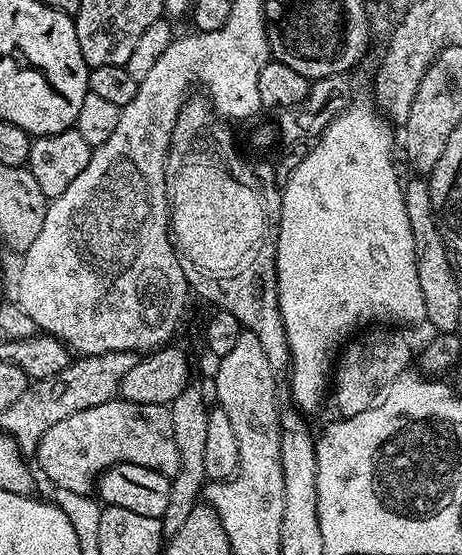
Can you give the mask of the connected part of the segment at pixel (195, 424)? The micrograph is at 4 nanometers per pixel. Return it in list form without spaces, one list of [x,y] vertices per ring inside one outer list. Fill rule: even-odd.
[[[188,386],[169,404],[172,414],[172,434],[176,434],[176,450],[180,450],[178,473],[171,479],[171,497],[166,511],[161,517],[163,537],[169,538],[184,526],[188,514],[199,507],[200,495],[208,481],[204,470],[204,449],[208,443],[208,418],[211,405],[202,396],[201,387]]]

